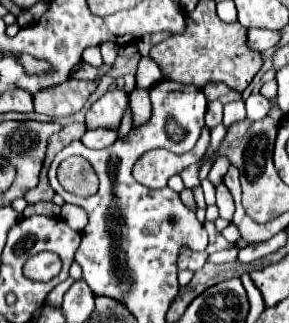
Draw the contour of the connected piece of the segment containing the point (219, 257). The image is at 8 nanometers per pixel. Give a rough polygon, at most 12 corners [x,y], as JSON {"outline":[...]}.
{"outline":[[239,247],[215,252],[207,262],[219,264],[237,260]]}

